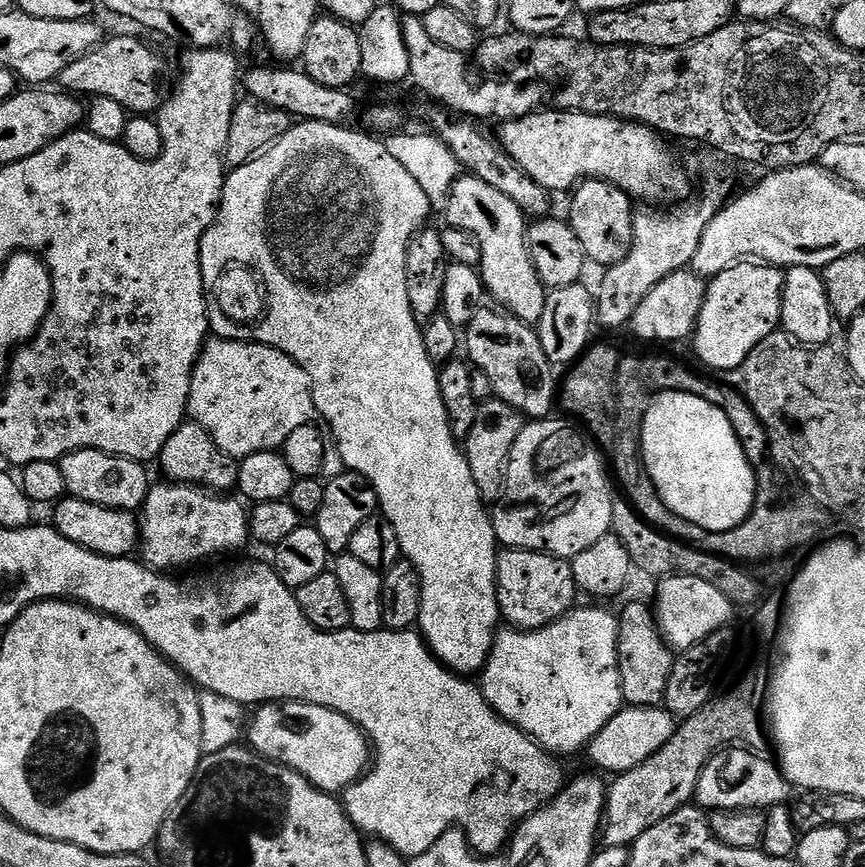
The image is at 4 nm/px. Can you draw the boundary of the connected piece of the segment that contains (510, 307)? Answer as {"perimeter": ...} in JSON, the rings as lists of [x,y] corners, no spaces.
{"perimeter":[[[461,174],[457,176],[454,186],[448,195],[448,202],[442,209],[442,215],[448,219],[447,223],[454,228],[466,230],[476,240],[480,247],[480,277],[484,280],[485,293],[492,296],[491,303],[497,309],[503,310],[509,316],[518,318],[524,324],[534,326],[542,316],[546,289],[538,278],[536,267],[532,265],[532,259],[528,254],[528,241],[526,239],[526,217],[520,211],[520,207],[513,202],[502,190],[494,190],[486,182],[482,182],[477,176]]]}

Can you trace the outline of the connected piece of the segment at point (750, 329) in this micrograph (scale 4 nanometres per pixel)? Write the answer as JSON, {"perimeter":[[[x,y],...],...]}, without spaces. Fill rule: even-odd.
{"perimeter":[[[741,262],[711,277],[696,319],[696,356],[708,368],[727,374],[746,362],[746,354],[781,327],[784,272],[763,262]]]}

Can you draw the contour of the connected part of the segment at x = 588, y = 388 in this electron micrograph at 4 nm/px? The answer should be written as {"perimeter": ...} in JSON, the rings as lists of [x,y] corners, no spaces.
{"perimeter":[[[595,344],[567,369],[568,377],[562,380],[562,404],[564,400],[565,410],[577,416],[575,419],[583,425],[586,432],[588,427],[587,435],[597,445],[605,444],[612,451],[610,468],[614,473],[615,483],[619,491],[621,488],[625,492],[621,493],[627,497],[636,513],[653,528],[669,531],[670,522],[673,523],[676,517],[662,502],[650,477],[642,474],[637,429],[649,399],[658,392],[689,392],[715,401],[720,388],[695,376],[686,365],[679,364],[676,360],[667,360],[664,356],[624,356],[621,360],[616,360],[610,345]]]}

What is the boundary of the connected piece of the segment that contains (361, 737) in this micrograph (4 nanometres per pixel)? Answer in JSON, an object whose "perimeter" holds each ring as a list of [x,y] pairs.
{"perimeter":[[[285,700],[262,704],[246,724],[246,744],[266,760],[286,766],[306,778],[318,790],[343,793],[364,775],[370,764],[368,737],[342,714],[317,704]]]}

